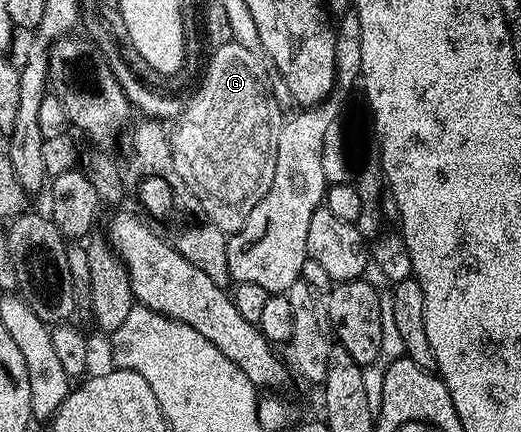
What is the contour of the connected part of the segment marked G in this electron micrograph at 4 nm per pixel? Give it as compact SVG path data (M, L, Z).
M234 40L228 45L215 46L213 53L216 54L208 61L200 90L193 95L192 101L190 97L184 112L175 122L176 133L174 129L171 134L172 158L179 181L186 183L202 207L206 207L208 220L231 235L240 230L246 219L250 219L250 211L262 203L266 191L270 191L270 183L274 183L278 135L284 126L286 113L270 87L269 70L264 69L265 62L261 58L250 55L250 51Z

